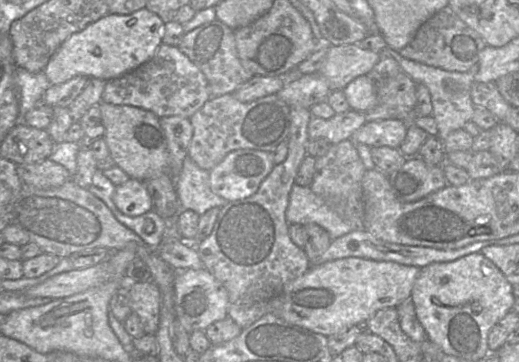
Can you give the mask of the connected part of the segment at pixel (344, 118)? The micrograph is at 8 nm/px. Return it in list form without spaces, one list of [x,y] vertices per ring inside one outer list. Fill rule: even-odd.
[[[354,110],[335,114],[329,119],[312,116],[308,125],[308,136],[310,140],[326,139],[333,145],[351,139],[365,123],[365,113]]]

